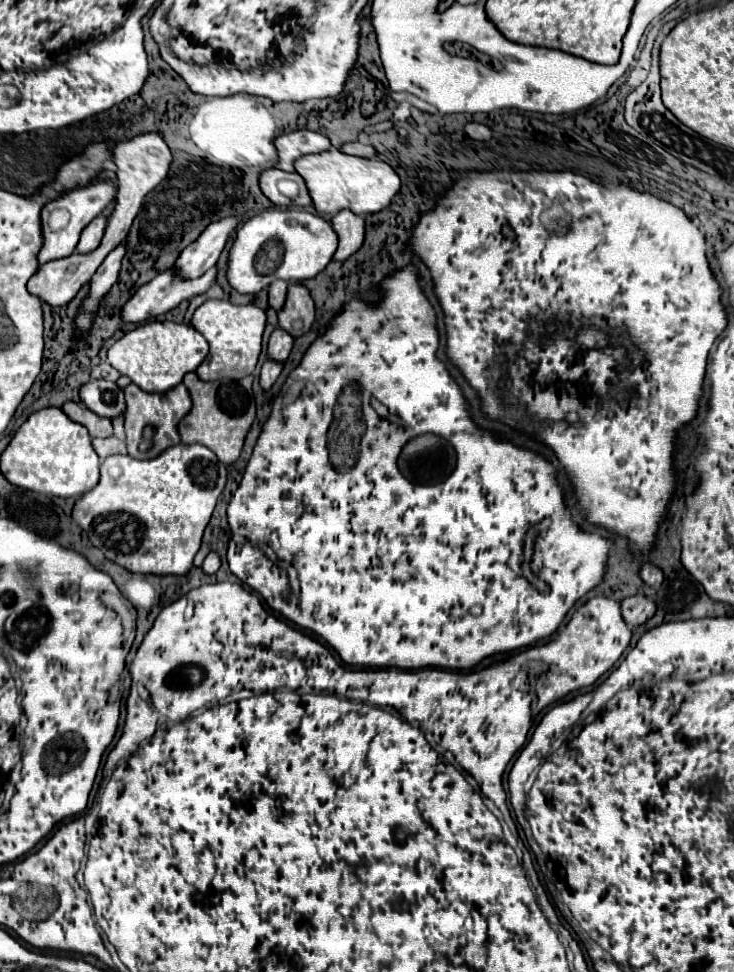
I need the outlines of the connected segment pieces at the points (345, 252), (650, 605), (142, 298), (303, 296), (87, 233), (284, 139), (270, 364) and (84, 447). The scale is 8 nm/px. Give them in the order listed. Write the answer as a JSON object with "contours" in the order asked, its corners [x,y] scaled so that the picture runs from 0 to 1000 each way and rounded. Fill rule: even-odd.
{"contours":[[[[467,216],[467,218],[459,218],[451,228],[454,228],[456,239],[462,243],[462,253],[459,253],[454,267],[470,267],[495,251],[497,224],[484,222],[484,218]]],[[[865,611],[865,613],[857,613],[846,619],[846,630],[849,630],[849,636],[851,640],[862,646],[862,644],[871,644],[871,642],[879,642],[890,632],[892,632],[895,623],[890,617],[884,617],[881,613],[876,611]]],[[[290,274],[290,276],[282,278],[277,284],[263,286],[263,288],[244,284],[241,278],[233,276],[233,278],[222,280],[222,282],[217,282],[214,286],[208,286],[203,292],[192,294],[192,296],[178,305],[178,309],[168,315],[165,327],[168,327],[168,331],[192,331],[192,329],[200,329],[200,327],[225,323],[225,321],[230,321],[233,317],[238,317],[244,311],[257,309],[257,307],[266,307],[266,305],[271,305],[271,302],[279,302],[293,290],[296,290],[296,274]]],[[[394,290],[391,309],[380,319],[380,335],[396,346],[410,346],[429,329],[429,315],[421,298],[410,290]]],[[[140,220],[132,222],[124,230],[119,230],[119,233],[113,235],[113,239],[110,239],[110,247],[108,247],[108,251],[105,251],[105,257],[108,257],[110,261],[127,259],[127,257],[135,253],[138,245],[140,245],[143,233],[146,233],[146,224],[143,224]]],[[[399,134],[394,138],[386,138],[380,142],[375,142],[375,150],[380,156],[380,169],[377,173],[399,177],[402,175],[402,165],[413,158],[421,156],[440,156],[451,152],[451,146],[443,138],[437,136],[426,136],[426,134]]],[[[364,368],[358,372],[358,379],[356,379],[356,397],[358,397],[358,401],[366,401],[372,397],[377,387],[383,385],[383,379],[386,379],[386,374],[380,374],[377,370]]],[[[59,420],[53,424],[45,424],[37,434],[23,442],[7,465],[1,467],[1,486],[4,490],[26,502],[50,506],[50,508],[64,508],[64,510],[80,510],[80,512],[108,512],[129,498],[135,496],[135,469],[129,467],[124,459],[124,449],[119,440],[110,436],[102,436],[97,430],[89,428],[83,420]]]]}

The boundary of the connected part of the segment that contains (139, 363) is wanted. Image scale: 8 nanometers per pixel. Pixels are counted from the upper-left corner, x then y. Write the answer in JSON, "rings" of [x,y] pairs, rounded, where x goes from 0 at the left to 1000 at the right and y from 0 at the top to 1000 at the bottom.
{"rings":[[[198,331],[159,350],[149,358],[146,370],[157,381],[162,381],[162,385],[176,387],[176,391],[192,401],[228,403],[241,397],[255,383],[268,381],[282,362],[282,350],[263,335],[241,331]]]}

